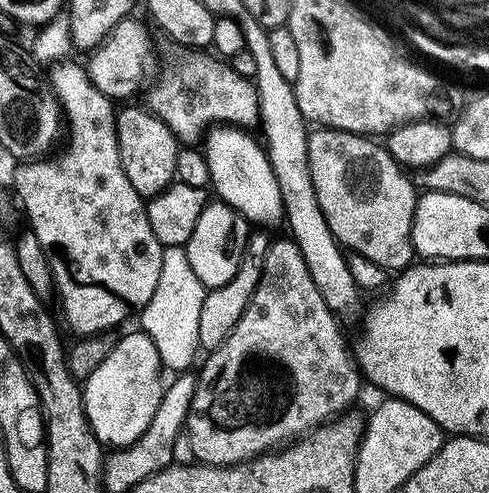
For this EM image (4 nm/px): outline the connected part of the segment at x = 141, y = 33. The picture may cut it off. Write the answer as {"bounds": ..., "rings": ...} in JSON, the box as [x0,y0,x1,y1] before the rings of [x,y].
{"bounds":[86,19,157,99],"rings":[[[125,19],[105,35],[99,46],[87,54],[86,68],[88,77],[107,97],[132,99],[136,92],[143,90],[157,76],[156,49],[152,46],[152,37],[148,34],[149,26],[140,21]]]}

